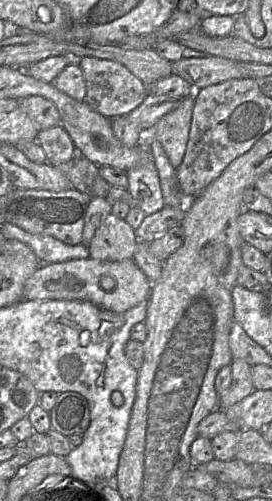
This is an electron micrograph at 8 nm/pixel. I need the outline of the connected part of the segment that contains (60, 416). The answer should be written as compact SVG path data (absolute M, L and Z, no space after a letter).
M63 392L50 414L51 429L68 437L73 434L83 435L90 424L88 401L78 392Z

